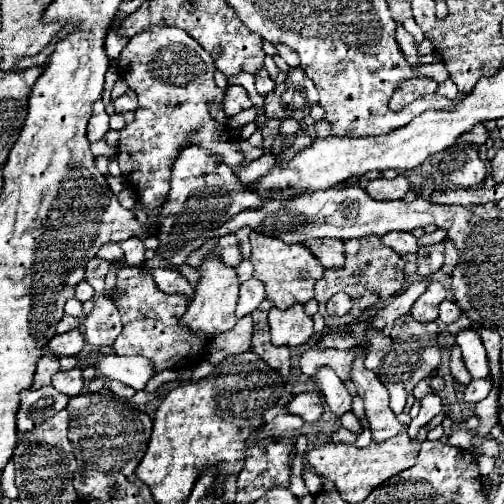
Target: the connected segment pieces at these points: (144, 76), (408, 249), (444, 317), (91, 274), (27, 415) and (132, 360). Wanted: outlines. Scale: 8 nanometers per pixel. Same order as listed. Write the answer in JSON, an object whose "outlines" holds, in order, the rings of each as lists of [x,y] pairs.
{"outlines":[[[[152,27],[134,35],[122,49],[118,67],[128,87],[138,95],[138,109],[134,111],[134,121],[120,131],[116,161],[122,169],[122,175],[136,189],[138,203],[146,211],[156,211],[166,201],[172,161],[178,157],[180,147],[192,131],[198,131],[194,143],[202,149],[218,153],[222,161],[232,167],[242,185],[264,177],[276,163],[276,157],[266,153],[248,167],[240,165],[242,153],[234,149],[226,127],[214,121],[208,113],[208,103],[222,103],[224,99],[224,89],[216,87],[214,83],[214,61],[182,29]]],[[[400,231],[400,233],[386,233],[382,237],[382,243],[392,247],[396,253],[400,255],[406,255],[406,253],[416,253],[418,251],[418,245],[416,245],[416,237],[412,233],[406,233],[406,231]]],[[[442,301],[438,309],[440,309],[440,321],[442,323],[452,323],[460,317],[460,309],[454,301]]],[[[94,257],[92,261],[88,261],[88,267],[86,267],[86,281],[94,287],[95,295],[106,295],[106,273],[110,269],[110,263],[100,259],[100,257]]],[[[52,385],[44,389],[22,391],[22,403],[18,409],[18,431],[26,433],[36,429],[42,421],[54,417],[68,405],[68,397],[56,391]]],[[[94,355],[94,357],[78,357],[78,365],[88,367],[96,365],[98,373],[104,379],[116,379],[122,381],[136,391],[142,391],[148,381],[156,375],[152,369],[152,361],[144,357],[120,357],[120,355]]]]}

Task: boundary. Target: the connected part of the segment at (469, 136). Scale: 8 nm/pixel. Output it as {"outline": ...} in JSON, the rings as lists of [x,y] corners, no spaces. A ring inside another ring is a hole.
{"outline":[[[476,125],[470,133],[464,133],[460,139],[464,139],[464,141],[470,143],[470,145],[482,145],[482,143],[486,143],[486,139],[488,139],[488,131],[486,131],[484,125]]]}

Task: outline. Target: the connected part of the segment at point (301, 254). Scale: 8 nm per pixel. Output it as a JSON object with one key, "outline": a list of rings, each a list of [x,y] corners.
{"outline":[[[254,231],[250,233],[250,243],[254,279],[264,283],[266,299],[270,299],[278,309],[288,309],[296,303],[306,303],[314,297],[314,283],[324,275],[324,267],[304,245],[286,245],[284,241],[276,241],[276,237],[266,237]]]}

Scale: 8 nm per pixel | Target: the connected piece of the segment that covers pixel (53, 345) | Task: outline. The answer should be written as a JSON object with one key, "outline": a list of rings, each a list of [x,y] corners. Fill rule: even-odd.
{"outline":[[[72,329],[72,331],[66,331],[66,333],[50,339],[48,349],[52,349],[52,353],[56,353],[56,357],[80,355],[84,351],[84,337],[78,329]]]}

